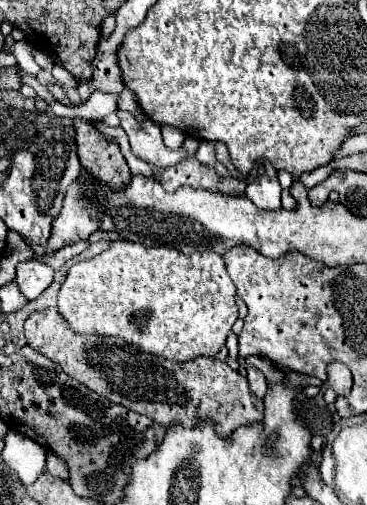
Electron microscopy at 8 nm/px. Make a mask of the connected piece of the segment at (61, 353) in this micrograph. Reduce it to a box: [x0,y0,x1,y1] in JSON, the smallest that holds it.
[25,309,263,437]

